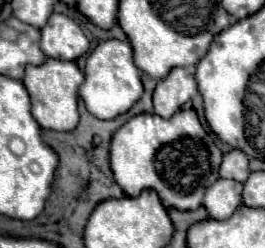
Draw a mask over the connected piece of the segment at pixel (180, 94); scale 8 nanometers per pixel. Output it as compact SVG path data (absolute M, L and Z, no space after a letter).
M174 68L154 90L154 112L160 118L170 118L196 92L194 74L188 68Z

